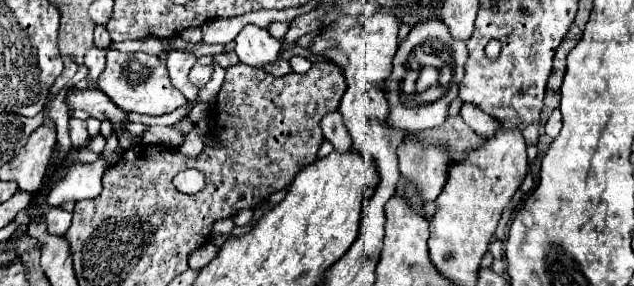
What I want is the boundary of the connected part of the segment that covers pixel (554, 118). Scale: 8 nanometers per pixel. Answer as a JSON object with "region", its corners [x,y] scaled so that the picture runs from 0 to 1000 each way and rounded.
{"region":[[[874,381],[871,395],[868,395],[868,409],[864,409],[864,423],[861,423],[861,472],[864,479],[880,479],[880,465],[883,465],[883,444],[886,444],[886,402],[883,402],[883,381]]]}

